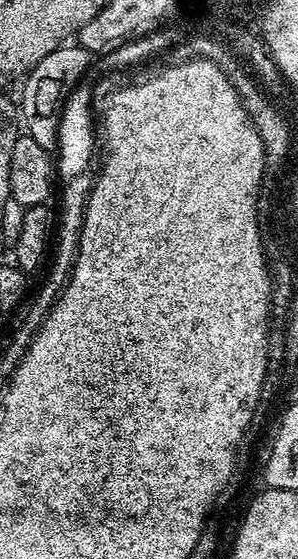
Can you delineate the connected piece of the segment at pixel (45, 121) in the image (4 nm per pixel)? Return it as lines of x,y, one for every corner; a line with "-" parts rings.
67,44
58,46
56,52
48,52
48,56
44,56
44,60
40,60
40,64
36,64
25,75
24,83
26,87
22,90
21,105
31,110
38,118
25,119
25,133
32,139
36,140
36,144
40,144
40,148
51,152
58,149
58,116
68,100
69,94
74,88
87,77
86,69
90,66
92,55
89,50
85,50
77,44

